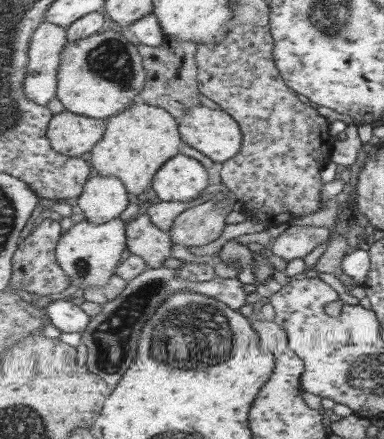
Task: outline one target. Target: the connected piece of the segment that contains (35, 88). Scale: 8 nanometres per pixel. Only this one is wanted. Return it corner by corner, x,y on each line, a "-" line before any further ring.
48,20
42,22
33,35
25,94
40,107
47,107
57,97
58,71
68,43
67,28

